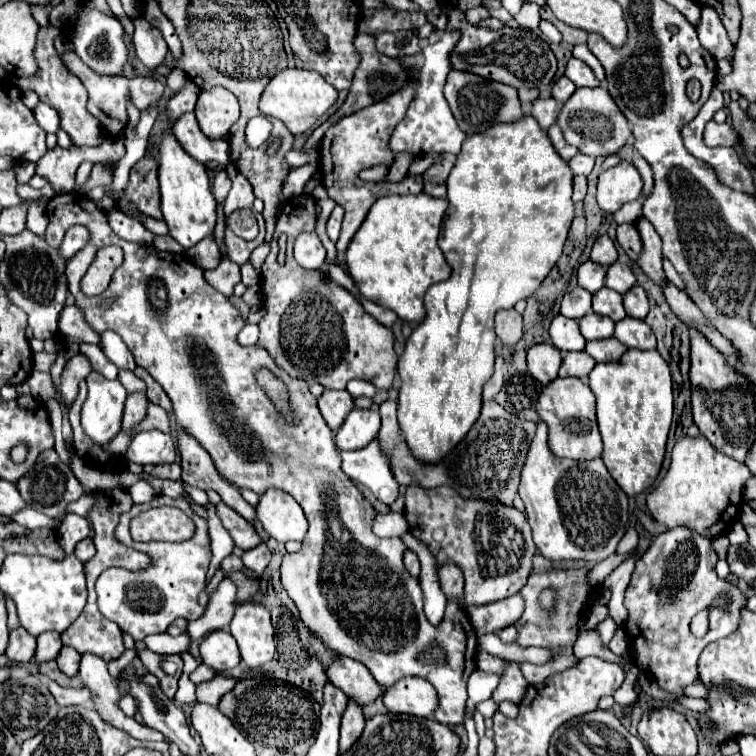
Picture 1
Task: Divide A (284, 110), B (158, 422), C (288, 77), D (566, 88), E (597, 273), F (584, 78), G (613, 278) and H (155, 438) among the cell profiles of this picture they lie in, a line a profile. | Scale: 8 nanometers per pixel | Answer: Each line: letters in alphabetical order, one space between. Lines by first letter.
A C
B
D
E
F
G
H

